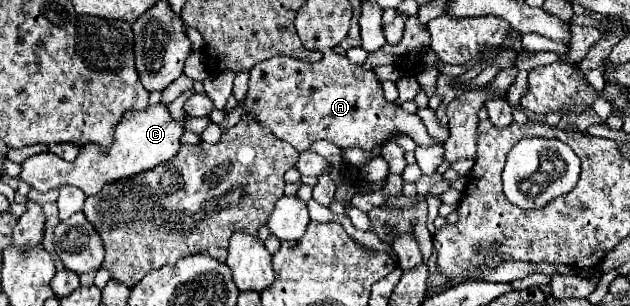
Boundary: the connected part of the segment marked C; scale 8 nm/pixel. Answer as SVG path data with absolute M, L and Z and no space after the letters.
M156 104L146 110L130 110L122 116L120 124L116 124L114 142L110 148L102 150L92 144L86 144L80 148L80 154L74 162L66 162L56 154L42 152L42 154L30 156L22 164L20 178L32 188L36 188L38 192L48 192L52 188L60 188L68 184L68 186L80 188L86 196L94 196L102 190L104 184L118 182L124 178L134 178L146 170L152 170L162 162L172 160L172 156L176 156L180 148L182 134L184 134L182 124L170 118L170 112L164 104Z

